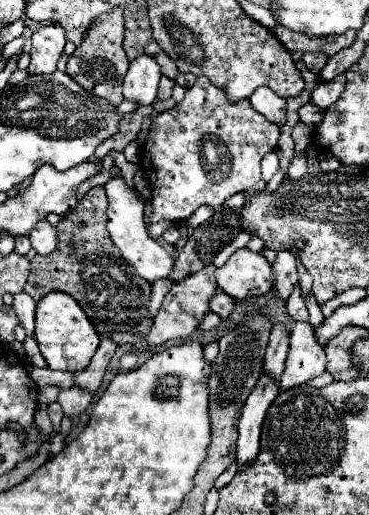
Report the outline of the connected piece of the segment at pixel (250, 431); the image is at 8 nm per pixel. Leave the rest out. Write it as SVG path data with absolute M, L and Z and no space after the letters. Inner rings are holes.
M262 374L244 404L242 416L238 422L238 440L236 440L238 472L242 472L254 460L254 456L258 456L260 428L262 428L266 410L276 396L278 396L278 384L274 384L272 378Z

